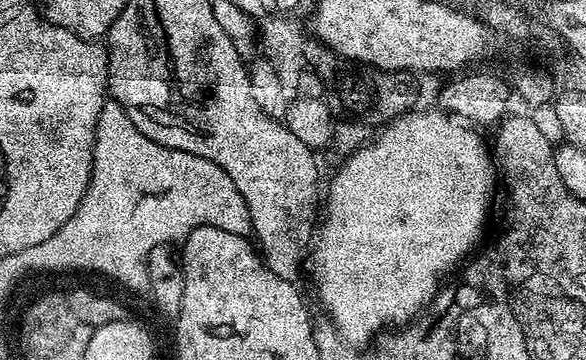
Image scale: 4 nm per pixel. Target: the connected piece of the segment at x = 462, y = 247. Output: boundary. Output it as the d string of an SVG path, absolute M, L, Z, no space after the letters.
M413 108L407 114L402 114L389 121L387 126L379 131L381 134L376 140L374 138L361 146L359 150L347 155L341 161L344 163L341 164L340 171L333 176L332 183L328 186L328 203L325 206L323 203L322 206L324 227L321 230L319 227L314 238L314 245L310 250L312 278L316 281L316 294L320 297L321 304L324 305L325 311L323 310L323 313L333 322L338 333L347 342L353 344L368 341L371 343L381 332L392 327L399 328L411 322L431 303L441 289L440 278L446 277L456 265L459 267L481 245L480 237L484 234L484 225L488 222L488 209L492 206L492 193L495 192L496 186L498 190L498 166L494 161L494 154L489 143L487 146L484 143L483 136L480 135L483 133L479 129L473 128L467 121L439 108L433 108L433 110L420 109Z

